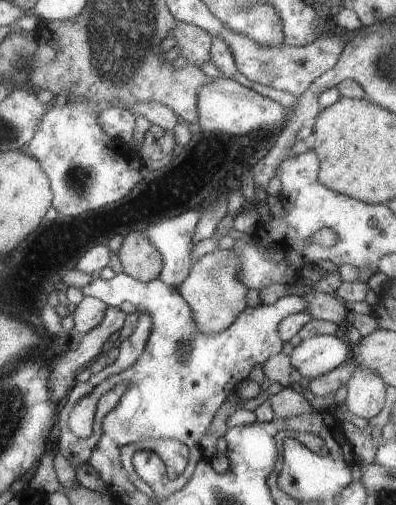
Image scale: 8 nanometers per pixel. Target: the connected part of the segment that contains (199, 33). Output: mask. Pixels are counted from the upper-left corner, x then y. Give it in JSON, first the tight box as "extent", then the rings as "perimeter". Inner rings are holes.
{"extent":[168,21,213,67],"perimeter":[[[177,21],[168,36],[177,40],[176,46],[181,49],[179,56],[187,59],[189,64],[201,67],[205,61],[210,61],[213,50],[213,39],[210,32],[203,28]]]}

